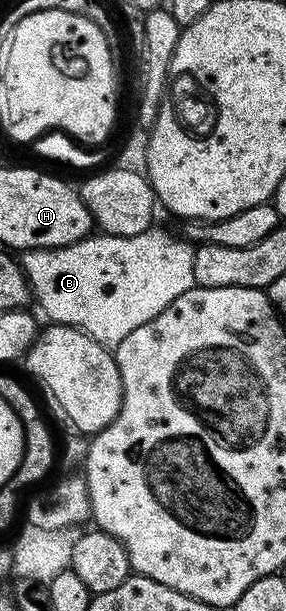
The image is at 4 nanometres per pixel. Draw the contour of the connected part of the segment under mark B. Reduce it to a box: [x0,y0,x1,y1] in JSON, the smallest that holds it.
[20,227,195,347]

